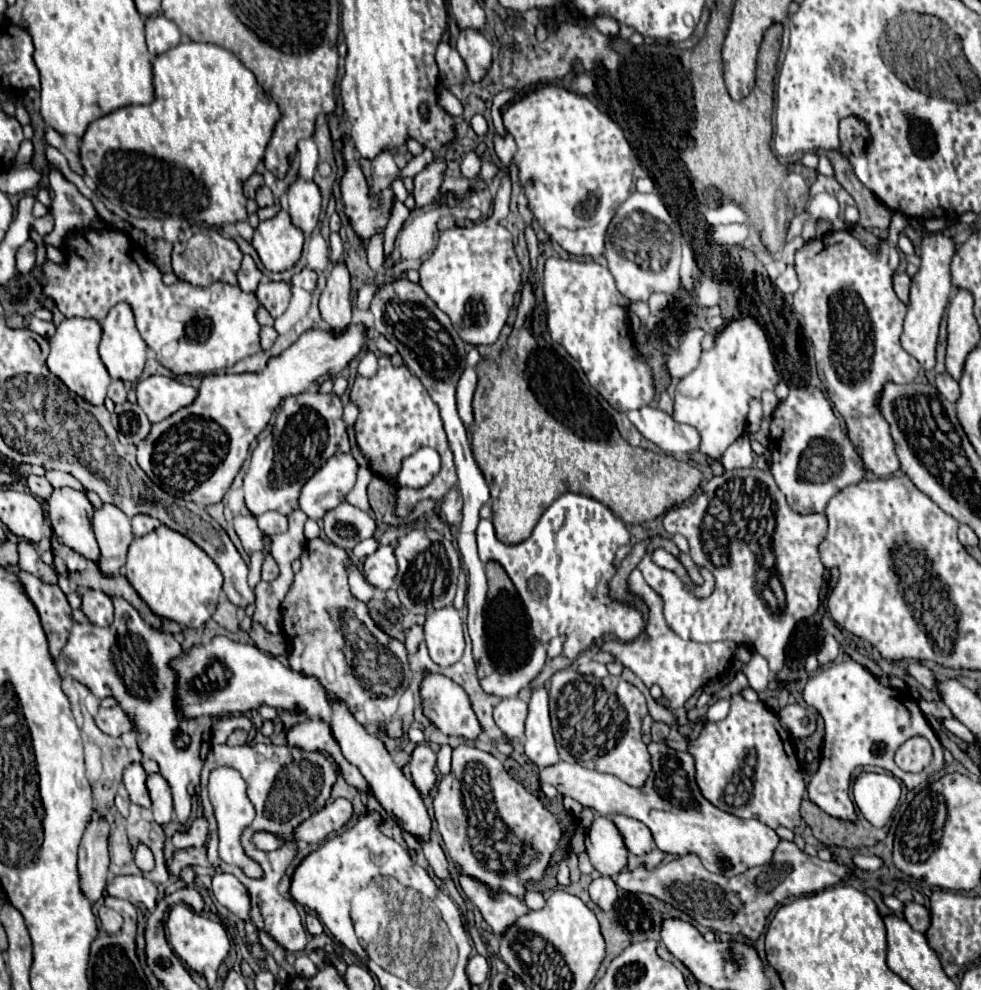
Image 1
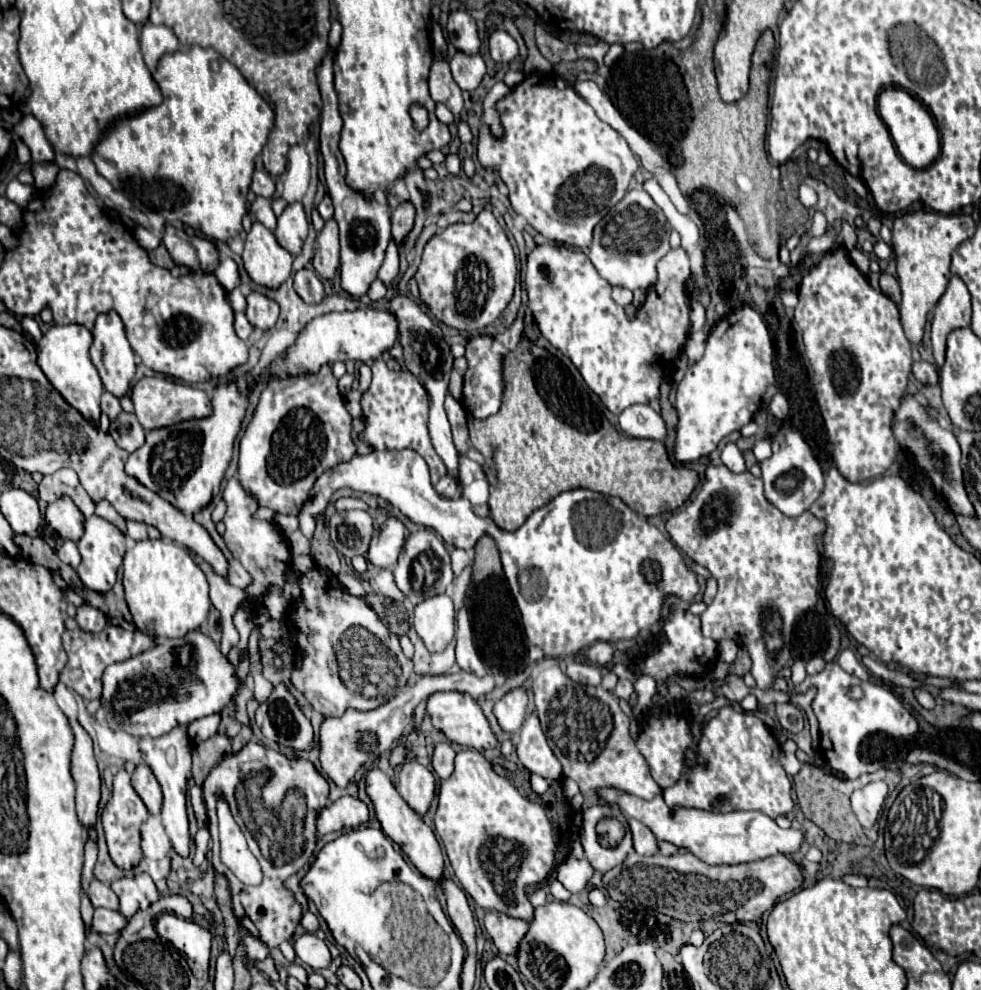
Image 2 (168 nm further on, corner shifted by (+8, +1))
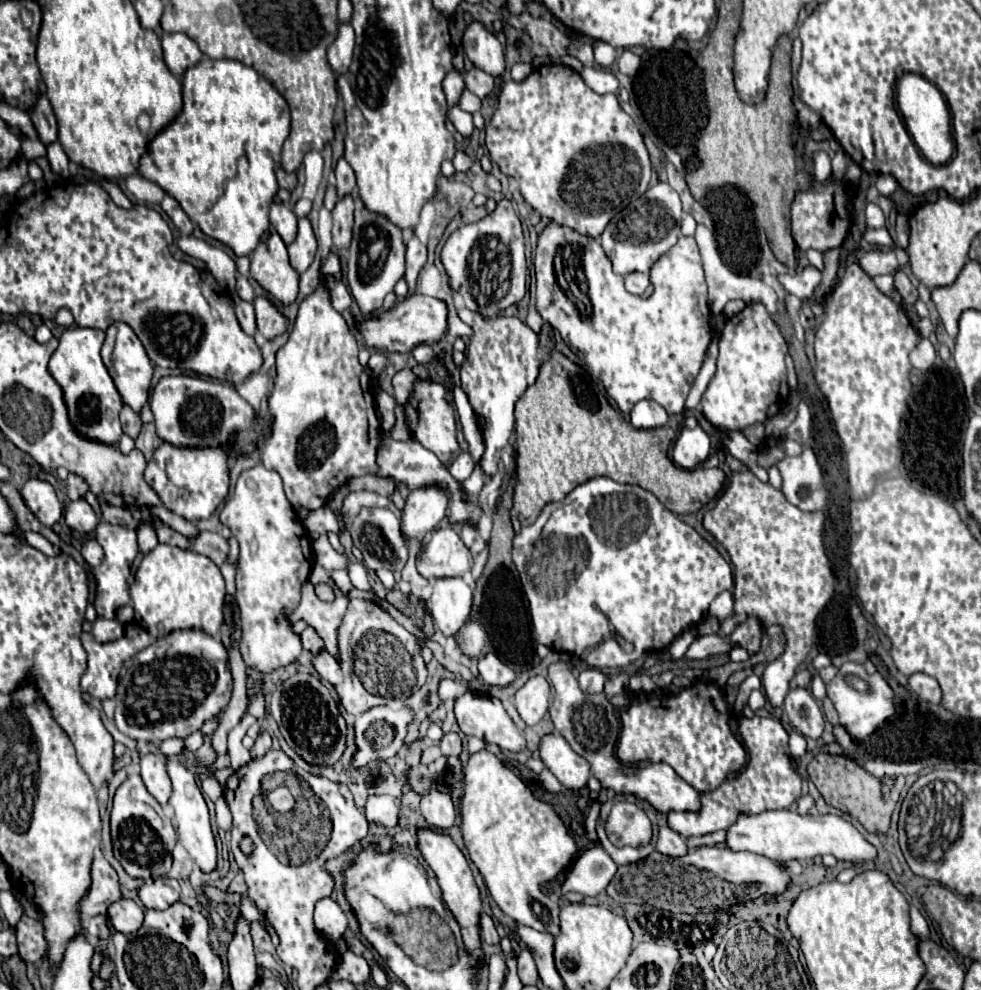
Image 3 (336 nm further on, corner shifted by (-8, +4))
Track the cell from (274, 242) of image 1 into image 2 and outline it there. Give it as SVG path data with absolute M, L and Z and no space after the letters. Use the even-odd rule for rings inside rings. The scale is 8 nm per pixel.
M254 222L252 230L246 236L242 262L248 276L258 286L270 290L276 290L292 274L292 256L260 222Z

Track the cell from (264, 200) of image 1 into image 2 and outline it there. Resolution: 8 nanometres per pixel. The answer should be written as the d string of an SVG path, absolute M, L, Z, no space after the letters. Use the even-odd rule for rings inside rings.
M258 196L252 204L252 216L256 222L264 224L268 230L276 228L276 216L272 212L272 200L270 198L262 198Z

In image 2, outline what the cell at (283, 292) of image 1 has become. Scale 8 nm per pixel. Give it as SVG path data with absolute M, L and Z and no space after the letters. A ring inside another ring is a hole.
M250 292L246 296L246 318L248 322L258 330L270 330L274 328L278 320L278 304L270 298L266 298L260 292Z

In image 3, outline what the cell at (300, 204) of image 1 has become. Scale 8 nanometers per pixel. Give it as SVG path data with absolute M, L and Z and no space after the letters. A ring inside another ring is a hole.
M308 217L298 219L298 235L288 245L292 267L298 273L302 273L302 271L306 271L310 267L310 263L314 261L314 255L316 255L316 247L318 247L316 237L314 237L314 231L312 231L312 225L310 225Z

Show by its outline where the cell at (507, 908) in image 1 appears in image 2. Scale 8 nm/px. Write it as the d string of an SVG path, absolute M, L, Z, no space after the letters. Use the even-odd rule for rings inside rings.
M486 912L484 926L490 938L494 940L496 948L508 956L516 956L516 944L520 944L520 940L528 932L526 922L518 918L508 918L500 912Z

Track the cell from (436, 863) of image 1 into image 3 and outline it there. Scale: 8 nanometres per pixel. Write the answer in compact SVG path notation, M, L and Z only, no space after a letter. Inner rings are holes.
M480 913L480 937L482 937L488 945L500 943L500 937L498 937L498 933L496 933L496 927L494 927L492 919L490 919L486 913Z

